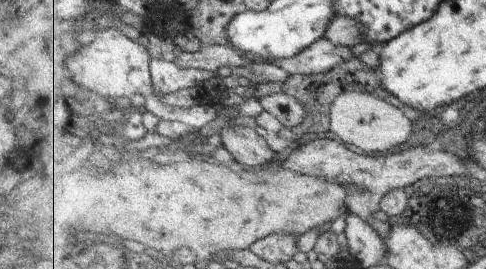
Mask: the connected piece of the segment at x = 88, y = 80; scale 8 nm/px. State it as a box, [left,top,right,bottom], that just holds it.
[68,28,154,101]

